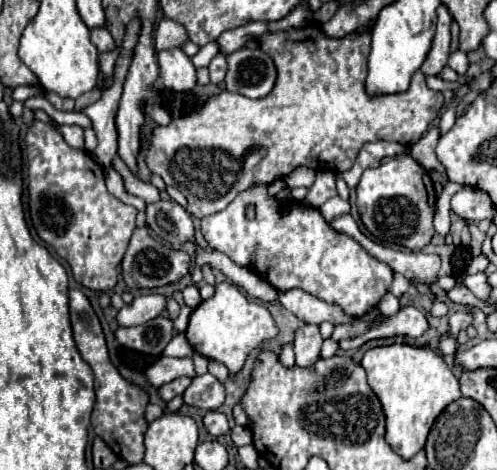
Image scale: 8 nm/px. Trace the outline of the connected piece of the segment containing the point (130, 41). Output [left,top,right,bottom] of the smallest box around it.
[84,21,140,169]

